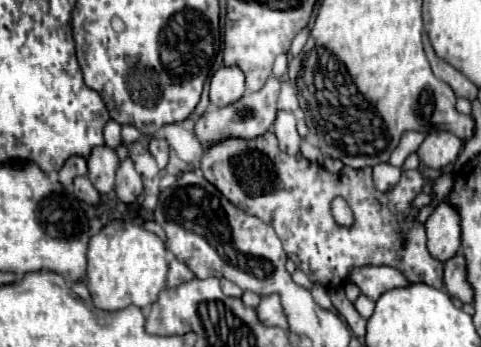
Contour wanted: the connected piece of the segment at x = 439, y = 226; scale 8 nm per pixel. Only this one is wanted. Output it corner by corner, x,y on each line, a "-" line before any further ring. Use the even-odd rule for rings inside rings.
444,198
426,220
428,250
434,258
446,262
460,250
460,214
454,204

